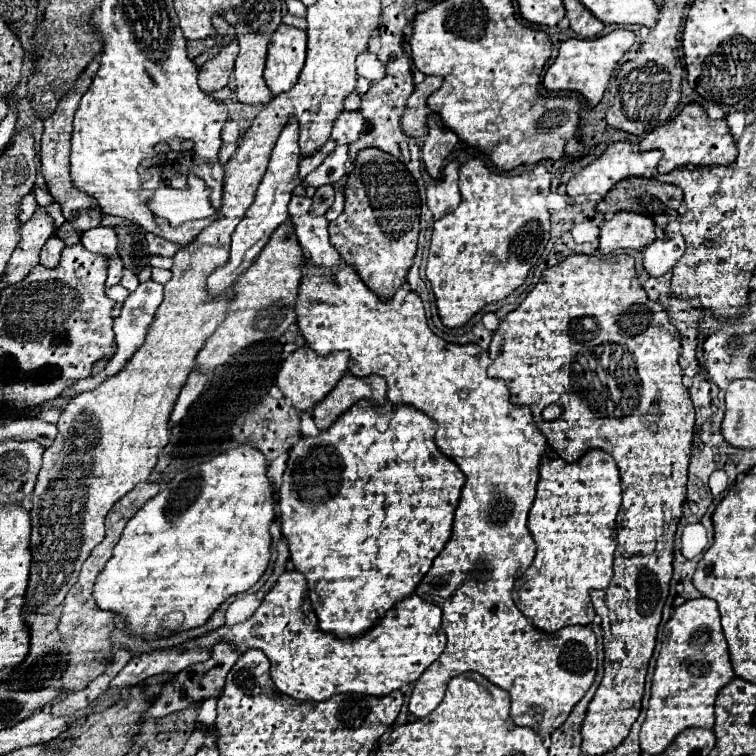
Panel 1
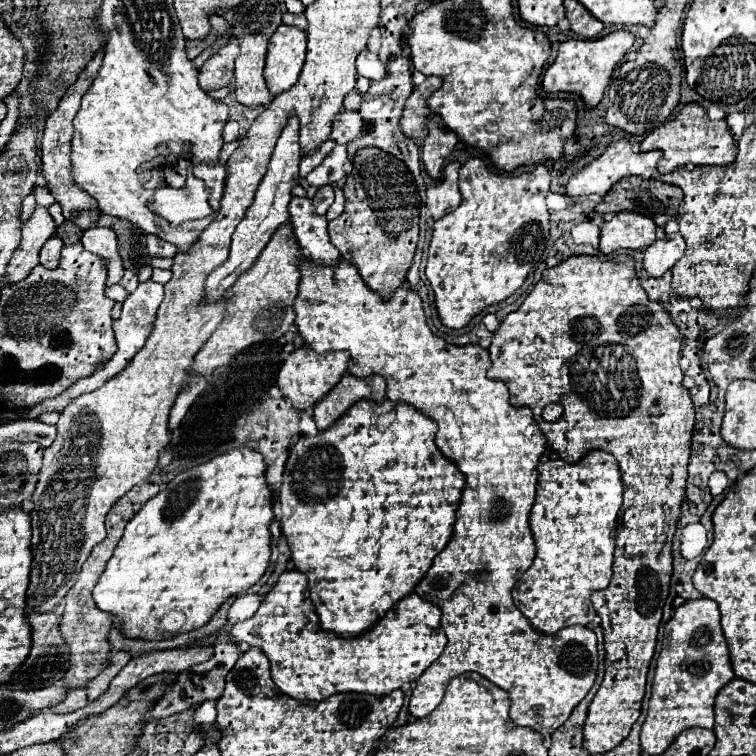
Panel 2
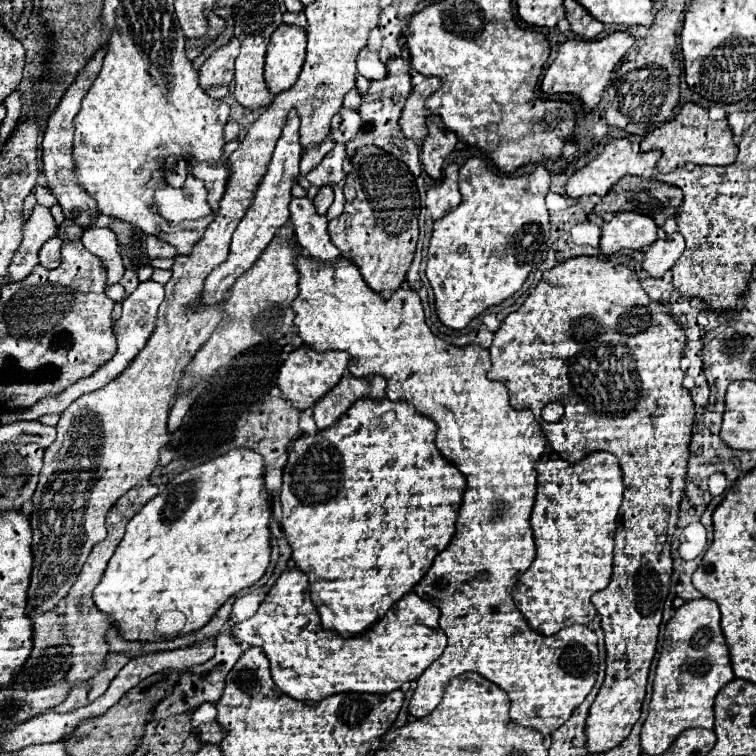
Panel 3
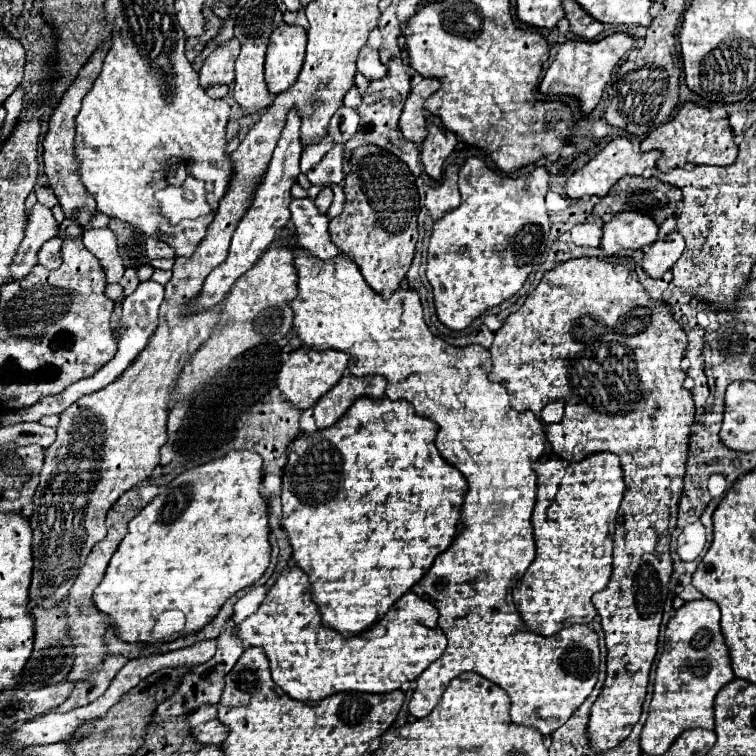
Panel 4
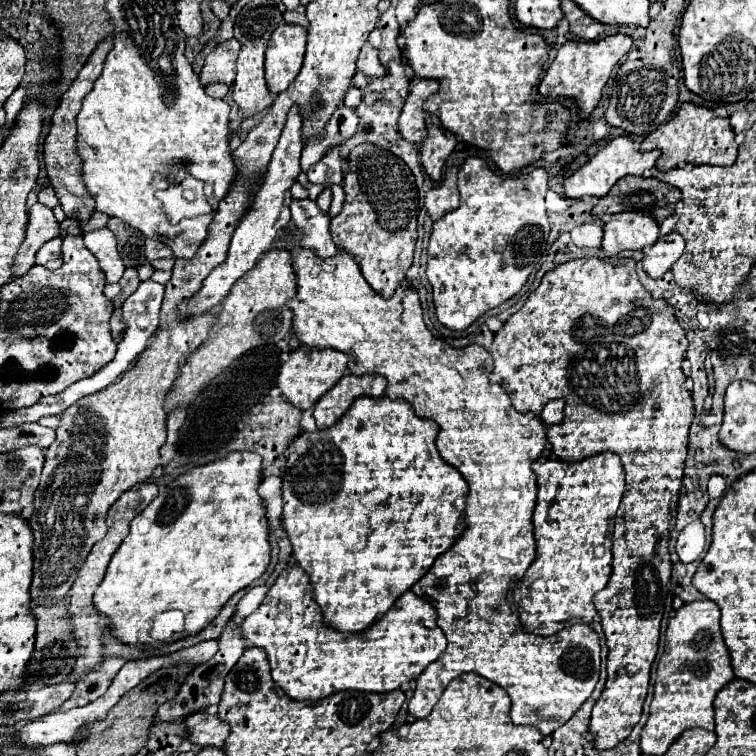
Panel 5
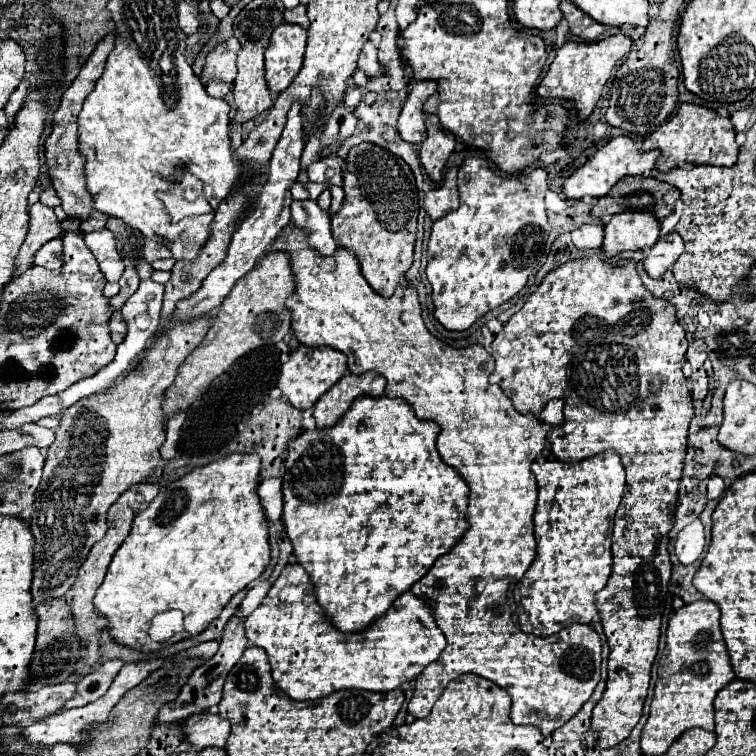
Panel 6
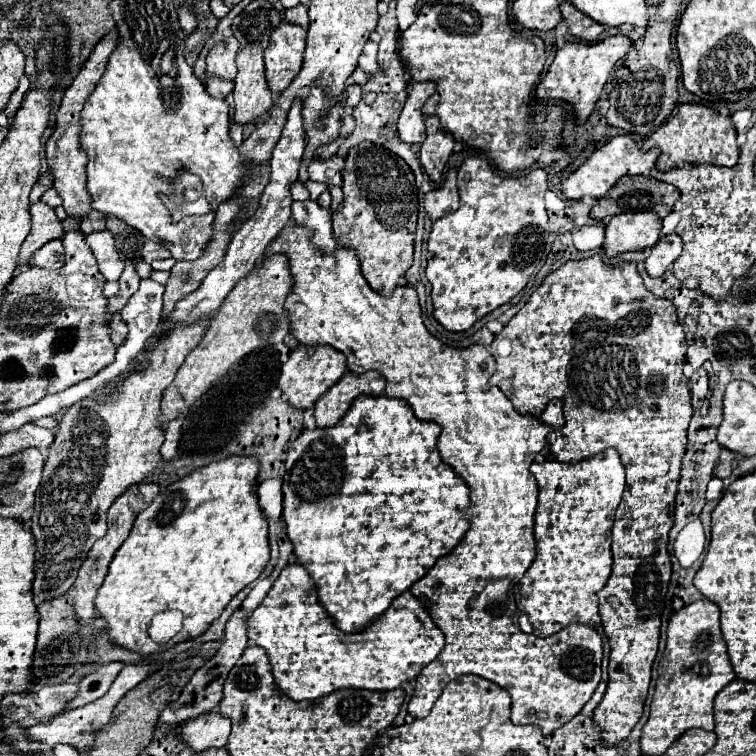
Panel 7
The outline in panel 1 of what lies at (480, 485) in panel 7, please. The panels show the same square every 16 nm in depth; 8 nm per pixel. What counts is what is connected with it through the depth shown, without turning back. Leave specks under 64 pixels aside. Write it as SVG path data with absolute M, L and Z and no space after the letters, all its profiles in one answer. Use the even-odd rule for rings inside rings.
M306 264L296 314L300 332L314 352L326 356L336 350L348 350L350 374L380 374L386 378L388 400L392 404L408 404L430 416L438 424L438 448L466 474L452 536L416 588L416 594L422 600L442 608L442 624L448 642L438 660L432 662L414 682L410 712L418 718L428 716L442 702L448 680L456 674L474 670L510 694L510 718L518 726L532 728L542 738L548 738L560 724L564 724L574 704L594 682L598 656L596 636L590 628L564 626L554 634L542 632L520 614L512 600L516 580L534 560L534 540L526 528L526 516L536 494L540 458L546 450L546 440L536 428L530 408L512 404L506 382L486 374L486 368L490 366L490 356L486 350L482 350L478 344L450 344L438 338L428 326L422 300L414 292L400 288L390 302L380 302L348 264L342 264L340 272L332 278L328 278L326 272L316 272L316 268Z

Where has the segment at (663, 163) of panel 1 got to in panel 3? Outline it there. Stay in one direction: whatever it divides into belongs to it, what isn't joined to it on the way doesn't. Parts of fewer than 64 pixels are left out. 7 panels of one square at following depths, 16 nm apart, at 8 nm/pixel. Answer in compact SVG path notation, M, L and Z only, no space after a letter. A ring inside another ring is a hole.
M684 104L676 118L664 122L660 128L652 130L642 142L640 150L660 150L662 158L658 160L658 170L662 174L672 172L678 166L686 164L714 164L728 166L736 160L738 146L734 144L734 136L726 120L710 120L708 110L698 104Z

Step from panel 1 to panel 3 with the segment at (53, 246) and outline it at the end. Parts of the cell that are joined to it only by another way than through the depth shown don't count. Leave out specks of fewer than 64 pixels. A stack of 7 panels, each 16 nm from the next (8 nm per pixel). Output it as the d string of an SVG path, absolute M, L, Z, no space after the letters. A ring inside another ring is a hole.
M54 236L52 240L48 240L42 250L40 250L40 264L48 270L58 268L60 266L60 248L62 248L62 240L58 236Z

